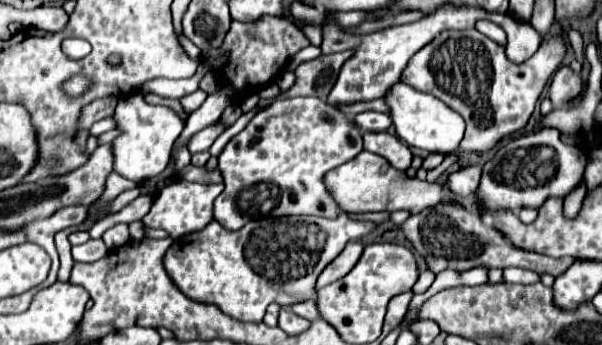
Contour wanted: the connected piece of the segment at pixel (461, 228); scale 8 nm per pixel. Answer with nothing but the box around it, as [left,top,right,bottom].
[399,203,575,277]

